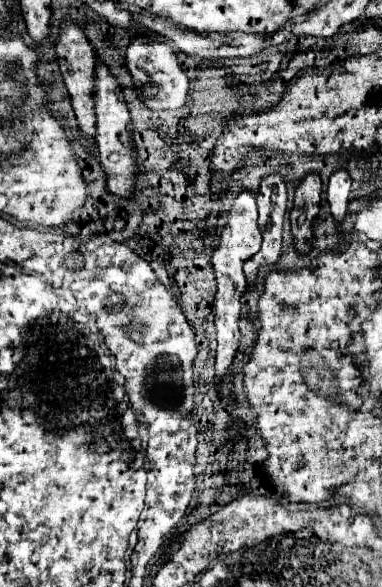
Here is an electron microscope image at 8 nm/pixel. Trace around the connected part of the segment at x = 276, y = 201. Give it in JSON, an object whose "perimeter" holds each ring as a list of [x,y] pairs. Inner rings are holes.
{"perimeter":[[[266,176],[260,184],[258,196],[258,224],[262,230],[262,248],[250,262],[244,264],[244,272],[248,278],[248,290],[254,288],[260,268],[278,262],[280,250],[282,250],[282,224],[284,224],[284,212],[286,212],[286,184],[280,176]]]}

